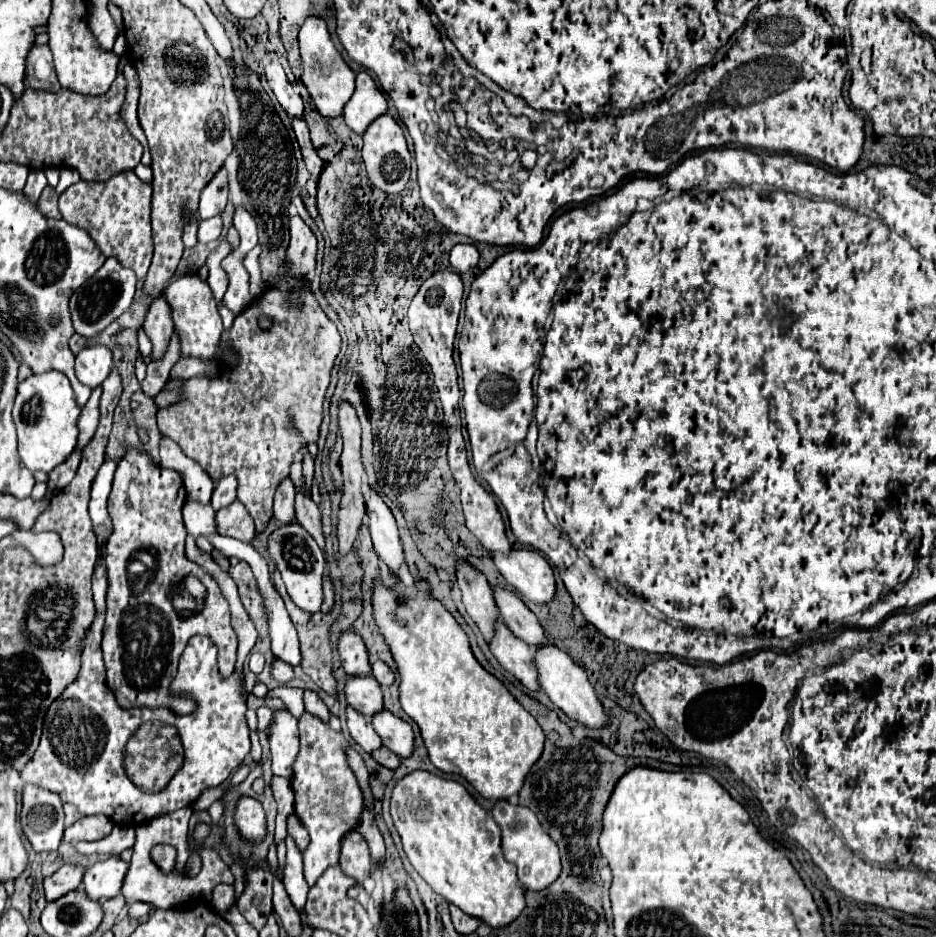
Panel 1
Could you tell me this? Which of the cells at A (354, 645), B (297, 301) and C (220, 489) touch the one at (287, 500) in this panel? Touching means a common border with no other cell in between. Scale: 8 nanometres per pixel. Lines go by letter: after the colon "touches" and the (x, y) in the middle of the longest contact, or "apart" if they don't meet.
A: apart
B: touches (275, 494)
C: apart

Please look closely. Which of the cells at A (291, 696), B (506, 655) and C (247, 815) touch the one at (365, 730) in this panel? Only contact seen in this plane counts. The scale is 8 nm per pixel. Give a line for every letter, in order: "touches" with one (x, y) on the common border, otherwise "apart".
A: apart
B: apart
C: apart

